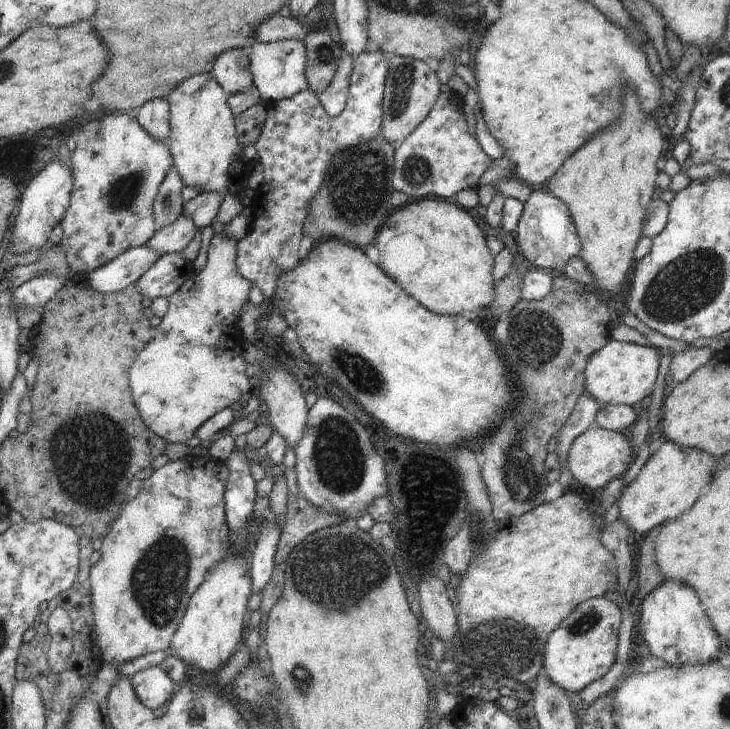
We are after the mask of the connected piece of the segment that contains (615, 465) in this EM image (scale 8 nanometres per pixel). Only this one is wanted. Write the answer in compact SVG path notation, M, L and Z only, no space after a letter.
M593 426L572 442L568 452L567 466L578 482L596 490L604 489L610 480L627 472L634 462L634 450L622 433Z

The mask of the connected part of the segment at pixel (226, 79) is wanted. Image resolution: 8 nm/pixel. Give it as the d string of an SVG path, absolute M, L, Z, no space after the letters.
M234 48L216 56L211 76L227 94L248 92L253 86L250 62L242 48Z

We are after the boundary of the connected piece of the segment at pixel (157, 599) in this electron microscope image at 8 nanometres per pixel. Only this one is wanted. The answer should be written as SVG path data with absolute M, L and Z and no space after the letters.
M188 455L181 460L169 462L164 466L154 470L148 480L144 480L144 486L140 493L134 499L128 499L120 508L120 514L111 522L110 530L102 538L102 547L100 549L100 560L90 568L90 585L92 586L92 611L94 614L94 637L100 654L102 654L103 663L116 669L118 664L128 662L133 658L144 656L149 652L158 652L158 650L167 650L170 647L170 640L176 628L180 627L180 622L186 613L192 594L204 582L204 576L208 568L216 566L220 560L226 557L229 543L229 529L226 524L224 490L226 490L226 480L228 480L228 468L222 461L217 461L210 456L197 457Z

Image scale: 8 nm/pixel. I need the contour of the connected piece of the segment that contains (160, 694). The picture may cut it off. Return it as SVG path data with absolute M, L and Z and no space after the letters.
M151 666L144 670L140 670L140 672L131 676L130 680L137 698L144 706L150 708L152 711L157 710L160 706L164 706L168 700L172 701L171 697L178 688L175 682L168 677L160 666Z

